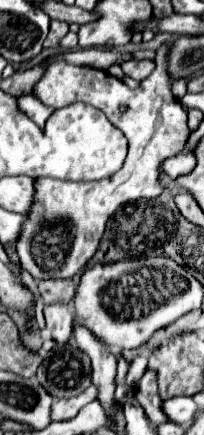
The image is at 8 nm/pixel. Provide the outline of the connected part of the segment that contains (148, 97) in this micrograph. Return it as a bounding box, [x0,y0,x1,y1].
[16,42,188,280]

